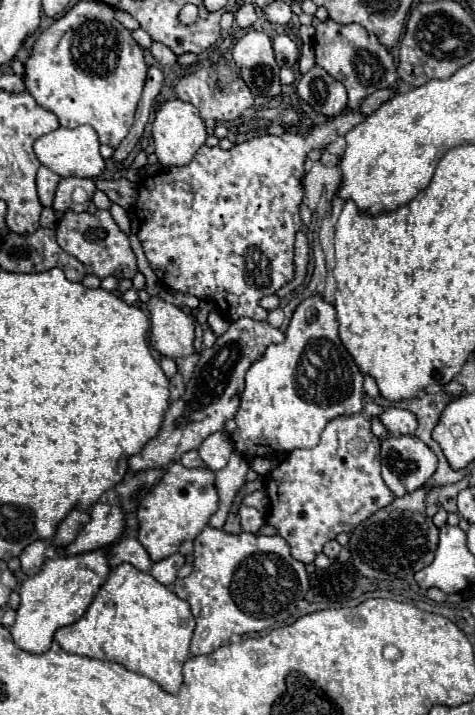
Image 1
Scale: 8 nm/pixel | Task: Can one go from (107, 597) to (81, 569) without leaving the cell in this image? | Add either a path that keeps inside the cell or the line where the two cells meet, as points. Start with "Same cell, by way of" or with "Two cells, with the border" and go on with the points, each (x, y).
Two cells, with the border (55, 641), (54, 636), (58, 628), (74, 624), (84, 615), (88, 606), (90, 606), (92, 600), (108, 579), (111, 568)

